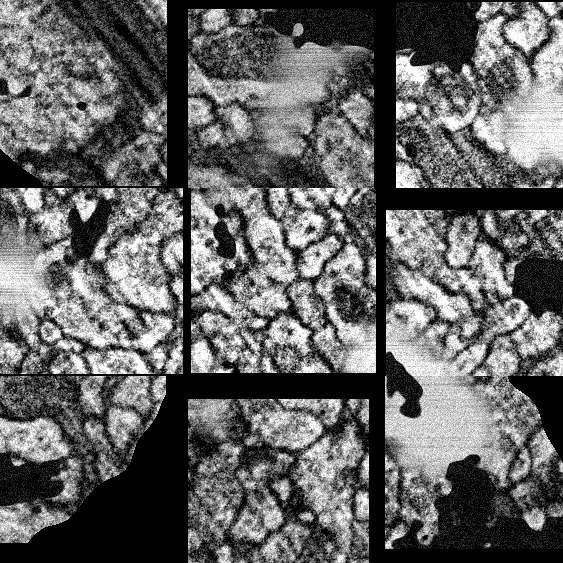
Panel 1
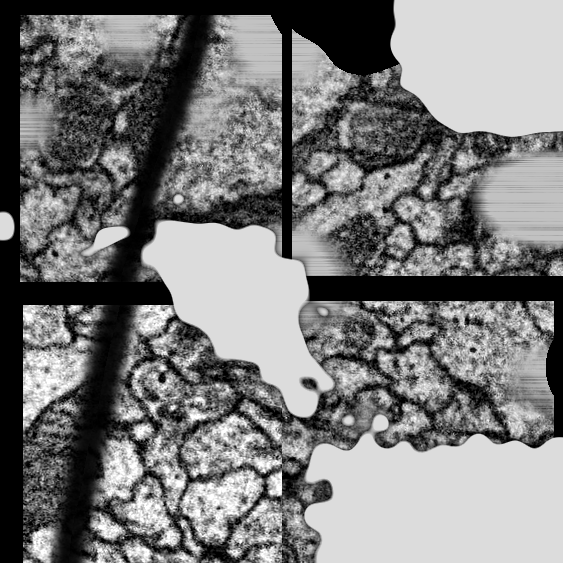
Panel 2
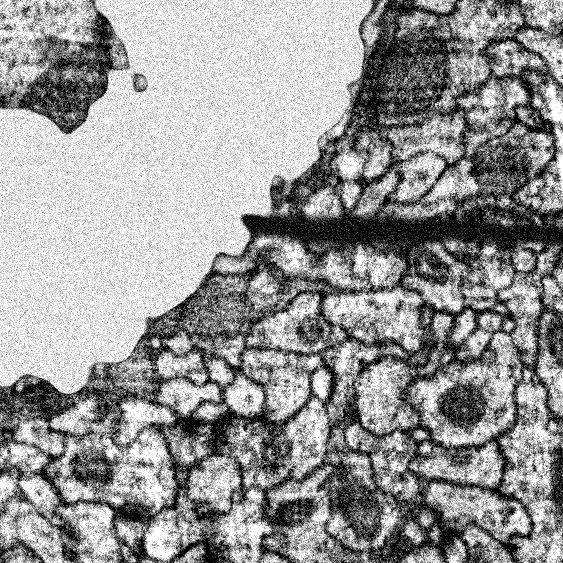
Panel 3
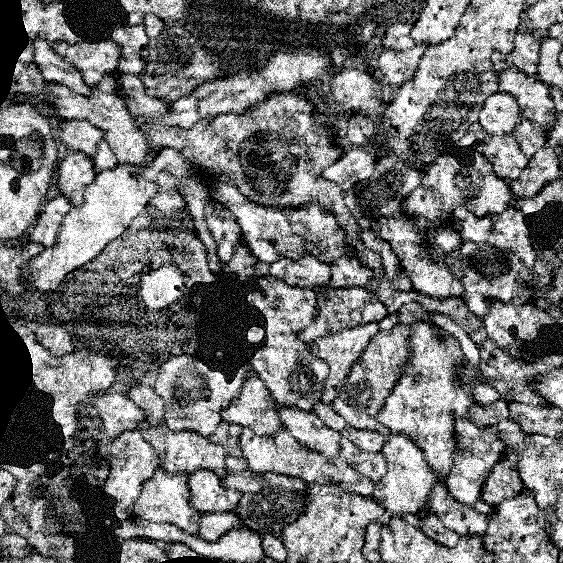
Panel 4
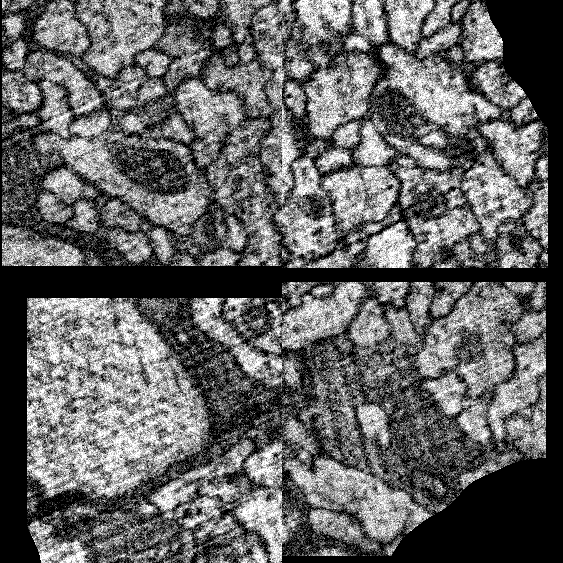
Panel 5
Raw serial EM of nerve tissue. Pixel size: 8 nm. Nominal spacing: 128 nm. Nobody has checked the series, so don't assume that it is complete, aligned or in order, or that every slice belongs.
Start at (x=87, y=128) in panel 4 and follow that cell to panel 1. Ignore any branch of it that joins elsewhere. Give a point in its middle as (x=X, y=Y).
(x=504, y=361)

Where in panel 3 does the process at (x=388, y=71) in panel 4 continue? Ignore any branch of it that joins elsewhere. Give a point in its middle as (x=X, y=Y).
(x=347, y=165)

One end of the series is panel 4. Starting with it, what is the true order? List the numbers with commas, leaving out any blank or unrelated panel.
4, 1, 2, 5, 3

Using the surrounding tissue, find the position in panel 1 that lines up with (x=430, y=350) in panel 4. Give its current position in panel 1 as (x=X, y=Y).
(x=61, y=292)

